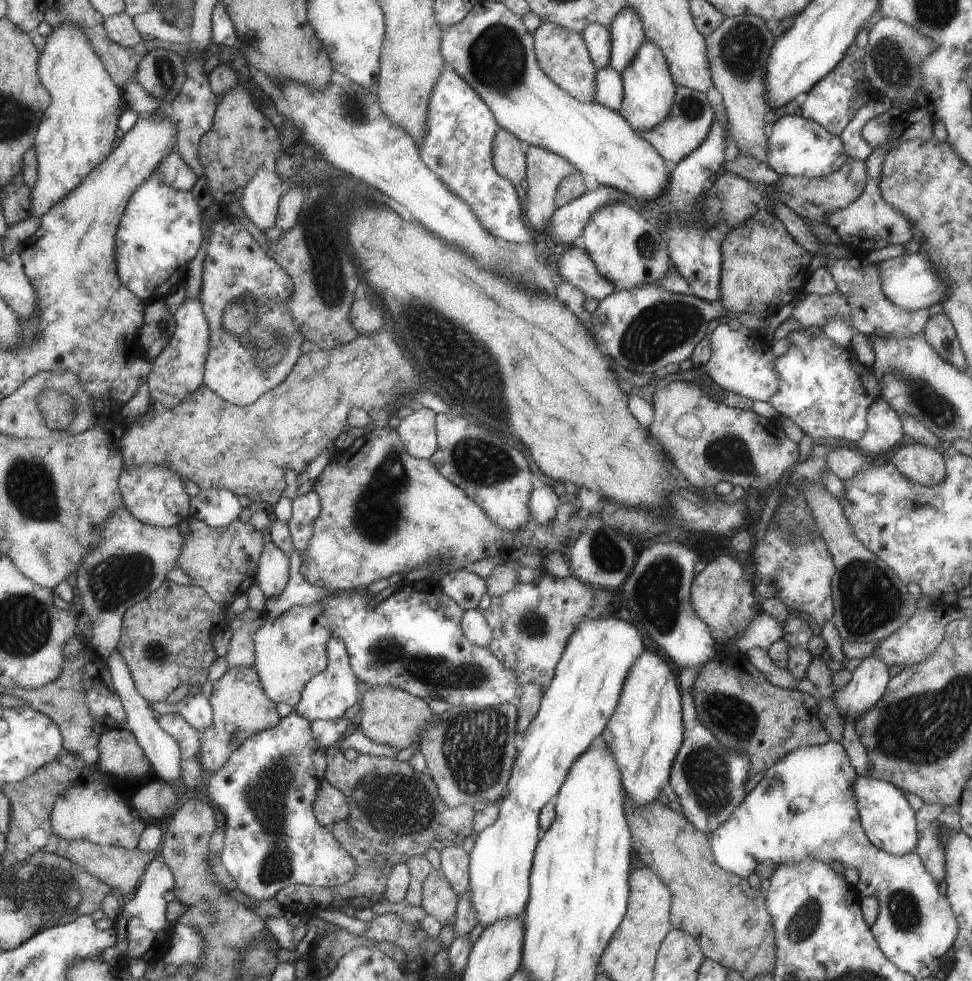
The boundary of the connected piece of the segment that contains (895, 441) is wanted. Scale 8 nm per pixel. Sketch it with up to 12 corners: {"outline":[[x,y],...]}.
{"outline":[[881,398],[867,410],[866,430],[846,444],[865,456],[904,440],[897,412]]}

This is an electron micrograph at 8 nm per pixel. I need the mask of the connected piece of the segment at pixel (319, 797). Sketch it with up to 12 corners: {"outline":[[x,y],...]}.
{"outline":[[323,778],[313,812],[321,825],[348,817],[348,799]]}

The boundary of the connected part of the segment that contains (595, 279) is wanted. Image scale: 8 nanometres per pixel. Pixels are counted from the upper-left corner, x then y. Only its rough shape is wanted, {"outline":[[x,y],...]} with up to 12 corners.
{"outline":[[573,244],[558,250],[561,282],[587,299],[614,292],[586,250]]}

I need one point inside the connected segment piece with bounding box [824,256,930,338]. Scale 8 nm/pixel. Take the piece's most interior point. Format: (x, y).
(856, 280)

